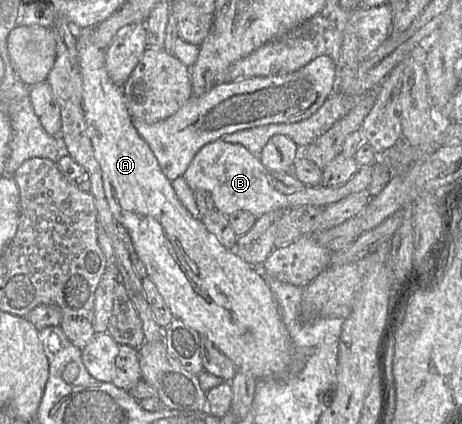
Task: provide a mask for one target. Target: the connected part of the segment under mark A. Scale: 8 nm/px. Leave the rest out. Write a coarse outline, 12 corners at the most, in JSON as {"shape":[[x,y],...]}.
{"shape":[[76,30],[114,219],[175,319],[257,380],[293,345],[259,270],[183,206]]}

